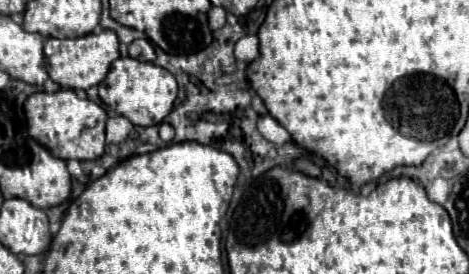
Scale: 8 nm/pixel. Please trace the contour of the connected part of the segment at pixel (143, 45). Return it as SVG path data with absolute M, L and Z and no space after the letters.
M138 39L129 44L129 56L137 58L141 62L153 62L155 49L148 39Z

